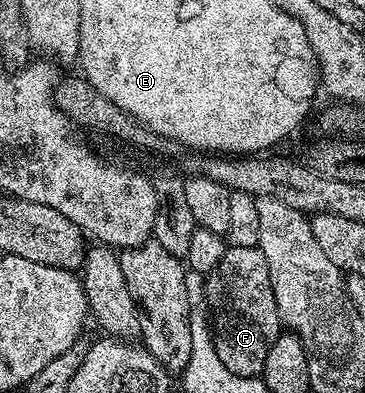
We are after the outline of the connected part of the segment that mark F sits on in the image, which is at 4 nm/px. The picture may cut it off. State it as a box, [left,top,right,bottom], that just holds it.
[204,245,282,377]

